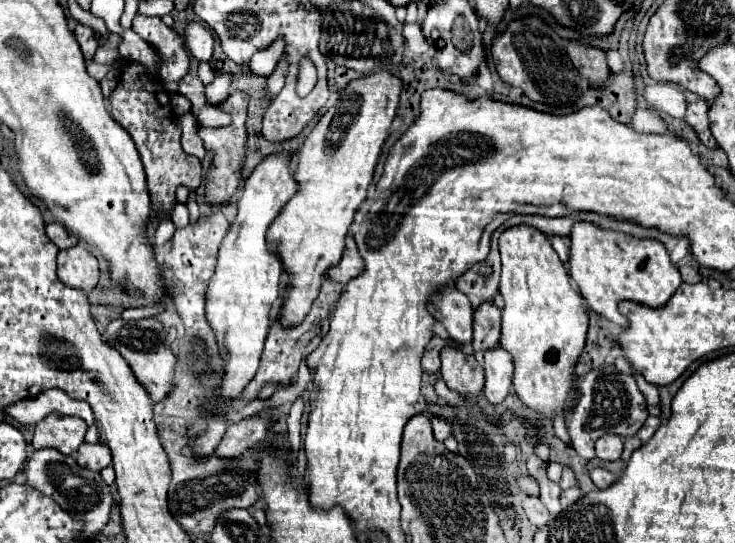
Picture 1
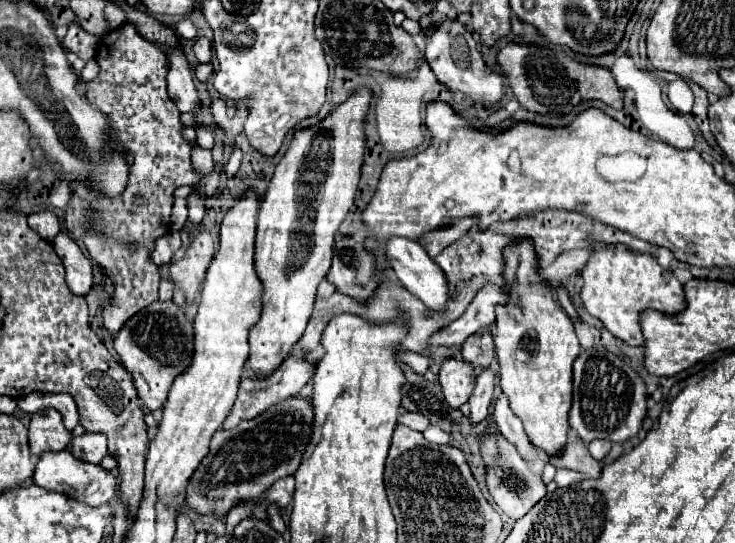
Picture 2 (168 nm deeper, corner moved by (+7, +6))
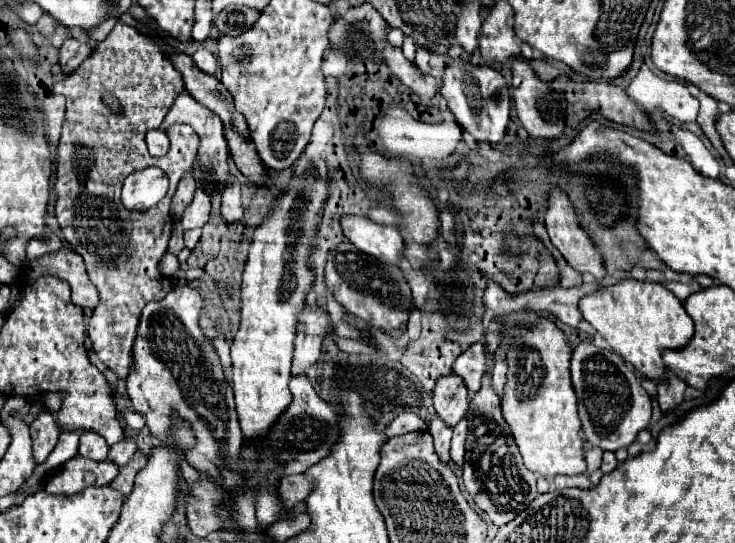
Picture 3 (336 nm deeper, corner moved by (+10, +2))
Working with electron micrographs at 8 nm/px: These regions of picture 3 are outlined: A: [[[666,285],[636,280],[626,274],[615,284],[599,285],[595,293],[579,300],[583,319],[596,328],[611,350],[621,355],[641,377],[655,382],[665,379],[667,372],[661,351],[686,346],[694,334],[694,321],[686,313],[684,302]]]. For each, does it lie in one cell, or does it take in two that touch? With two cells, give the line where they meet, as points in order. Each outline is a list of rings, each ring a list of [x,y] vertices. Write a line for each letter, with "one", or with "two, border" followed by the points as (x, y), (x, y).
A: one

